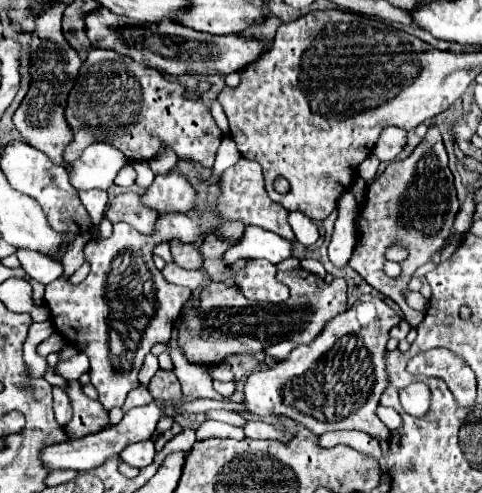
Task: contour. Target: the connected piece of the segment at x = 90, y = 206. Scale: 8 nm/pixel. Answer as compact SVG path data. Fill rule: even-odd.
M88 190L79 192L79 198L83 202L83 206L87 208L89 216L91 216L91 230L97 230L101 220L103 220L103 212L108 204L108 195L106 191Z

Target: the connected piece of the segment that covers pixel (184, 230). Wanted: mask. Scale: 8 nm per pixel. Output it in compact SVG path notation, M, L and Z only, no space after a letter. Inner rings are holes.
M169 213L159 217L157 222L157 234L155 236L143 236L139 234L135 228L131 228L125 222L117 222L113 228L113 236L103 240L103 242L89 242L85 246L85 260L91 264L91 272L89 276L73 286L67 282L65 276L53 280L51 284L47 284L45 290L45 300L49 304L51 310L51 318L55 328L63 334L63 338L75 342L75 344L83 344L83 352L89 356L91 360L91 384L95 386L97 394L99 394L99 402L103 404L103 408L109 412L111 408L121 408L127 394L139 386L137 374L143 366L145 356L149 354L149 350L155 344L167 344L173 336L173 326L179 318L181 308L185 306L185 302L191 298L191 290L185 286L173 286L169 284L163 274L155 268L153 264L153 248L161 242L179 240L181 244L187 242L195 242L197 240L197 224L193 220L189 220L185 214Z

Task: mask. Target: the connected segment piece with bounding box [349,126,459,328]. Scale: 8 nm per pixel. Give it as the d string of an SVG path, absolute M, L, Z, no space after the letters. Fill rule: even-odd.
M431 126L427 130L427 136L423 142L403 160L391 162L385 172L375 178L369 188L365 202L359 206L359 220L357 220L357 232L359 238L353 258L349 260L349 266L361 274L365 282L369 282L375 290L383 292L391 300L395 300L405 316L405 320L417 328L424 319L423 312L417 312L407 306L403 292L407 292L407 284L417 268L427 264L431 260L431 254L439 250L443 240L451 236L453 220L459 210L453 176L447 166L447 152L439 134L439 128ZM399 242L409 250L409 258L401 262L401 276L399 278L387 278L383 274L385 264L385 250L389 244Z

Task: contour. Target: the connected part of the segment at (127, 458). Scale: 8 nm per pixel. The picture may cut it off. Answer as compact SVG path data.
M143 440L143 442L135 442L135 444L129 444L127 448L123 448L121 452L121 460L127 462L129 466L135 466L135 468L145 468L153 462L153 456L155 456L155 446L153 446L153 440Z

